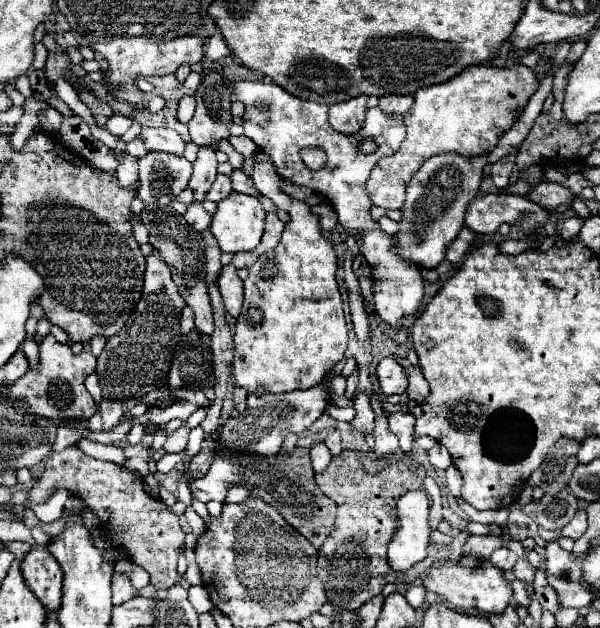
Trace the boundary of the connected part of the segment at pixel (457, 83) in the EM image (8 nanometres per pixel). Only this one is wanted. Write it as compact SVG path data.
M489 65L469 67L453 77L449 83L437 83L429 89L415 93L415 103L409 113L403 115L407 125L407 137L399 151L381 157L365 183L373 205L383 209L401 209L405 203L405 189L421 165L441 153L459 153L463 157L475 157L491 151L501 133L513 127L525 109L529 97L537 91L539 81L535 73L525 65L511 69L497 69Z

